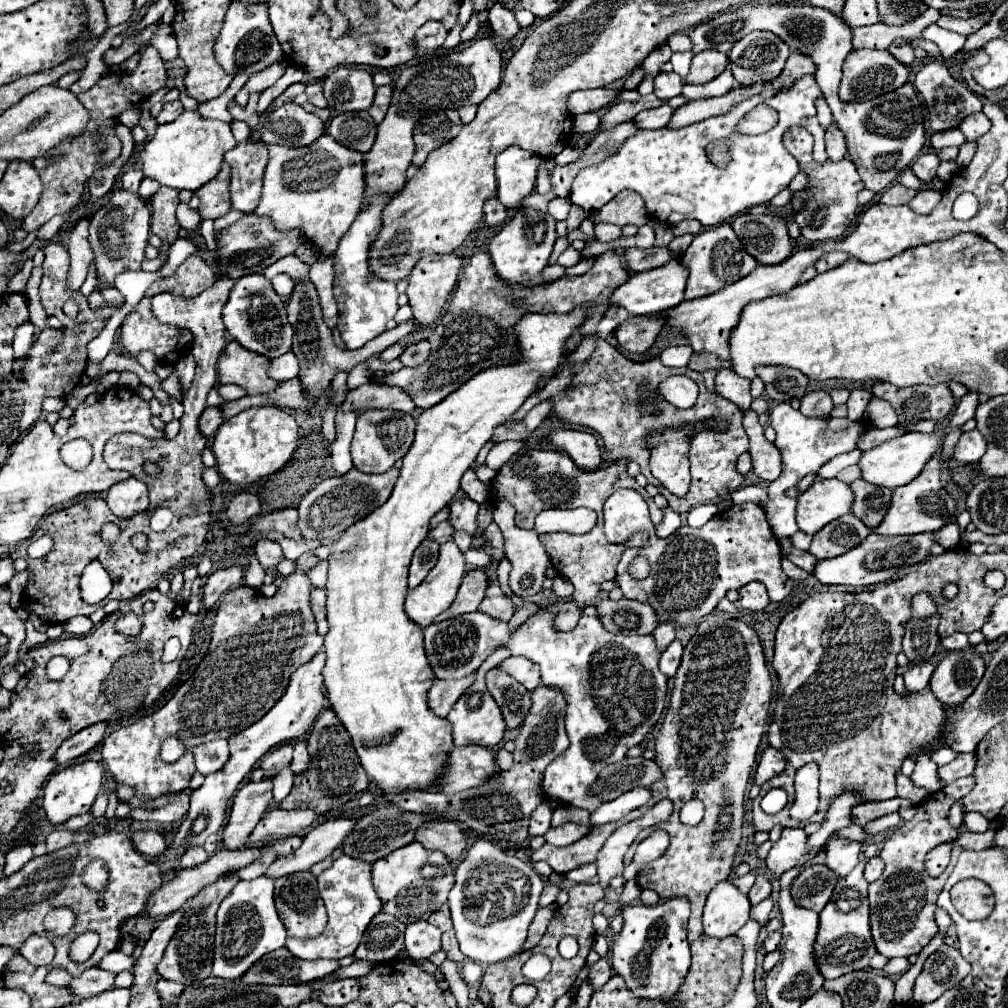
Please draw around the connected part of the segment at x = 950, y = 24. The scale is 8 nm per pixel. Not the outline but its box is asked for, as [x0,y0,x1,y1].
[937,10,993,36]

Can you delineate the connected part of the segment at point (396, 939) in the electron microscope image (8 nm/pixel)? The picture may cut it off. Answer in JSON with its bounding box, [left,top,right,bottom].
[355,912,403,962]

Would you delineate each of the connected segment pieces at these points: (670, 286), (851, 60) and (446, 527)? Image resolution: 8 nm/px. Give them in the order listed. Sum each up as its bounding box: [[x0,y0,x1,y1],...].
[[611,260,687,316],[839,50,911,102],[428,520,455,544]]

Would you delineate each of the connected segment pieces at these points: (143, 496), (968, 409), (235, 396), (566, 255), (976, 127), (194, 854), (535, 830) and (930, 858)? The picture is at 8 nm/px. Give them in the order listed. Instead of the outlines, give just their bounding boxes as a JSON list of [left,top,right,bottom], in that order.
[[105,478,149,518],[945,392,979,432],[217,384,247,400],[557,246,579,268],[959,112,991,140],[181,848,209,868],[529,804,553,836],[925,844,951,876]]

